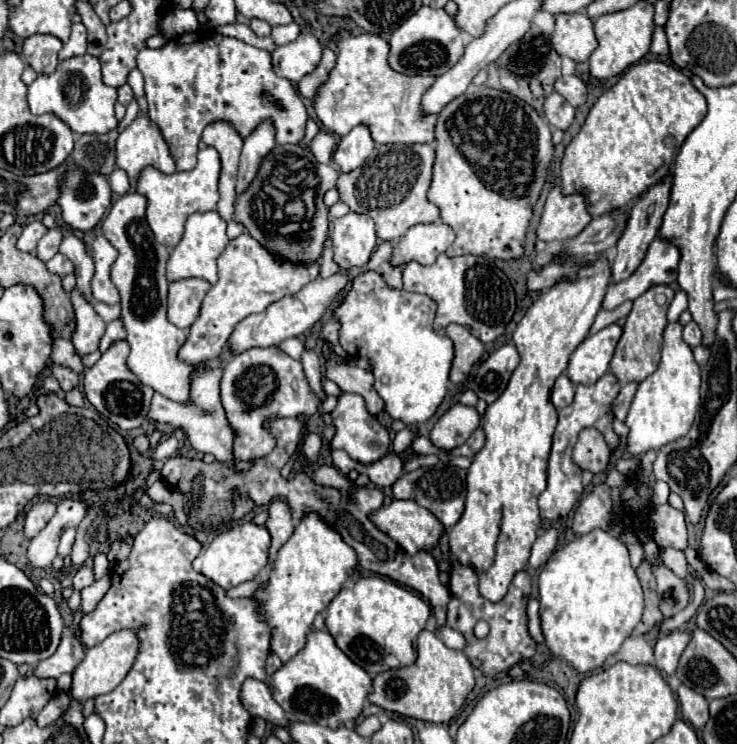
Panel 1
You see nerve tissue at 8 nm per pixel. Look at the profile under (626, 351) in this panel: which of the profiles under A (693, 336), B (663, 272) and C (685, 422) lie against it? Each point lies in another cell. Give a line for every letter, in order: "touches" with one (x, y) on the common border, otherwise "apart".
A: apart
B: touches (650, 287)
C: touches (659, 357)

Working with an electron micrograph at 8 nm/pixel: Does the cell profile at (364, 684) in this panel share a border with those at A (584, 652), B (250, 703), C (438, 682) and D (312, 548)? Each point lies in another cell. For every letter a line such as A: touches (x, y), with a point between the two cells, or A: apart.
A: apart
B: touches (276, 701)
C: touches (372, 688)
D: touches (302, 648)

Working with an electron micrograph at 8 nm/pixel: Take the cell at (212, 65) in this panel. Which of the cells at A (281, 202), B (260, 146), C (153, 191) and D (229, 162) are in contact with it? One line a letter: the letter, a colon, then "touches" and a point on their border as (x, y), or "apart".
A: touches (287, 143)
B: touches (261, 123)
C: touches (194, 166)
D: touches (222, 121)

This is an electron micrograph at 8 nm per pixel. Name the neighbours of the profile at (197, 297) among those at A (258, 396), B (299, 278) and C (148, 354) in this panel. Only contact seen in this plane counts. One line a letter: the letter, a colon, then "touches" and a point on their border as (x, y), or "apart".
A: apart
B: touches (200, 307)
C: touches (166, 312)

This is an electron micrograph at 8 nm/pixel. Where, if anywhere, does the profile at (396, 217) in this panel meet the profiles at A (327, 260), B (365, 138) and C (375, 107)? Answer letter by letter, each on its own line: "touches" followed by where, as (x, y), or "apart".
A: apart
B: touches (362, 164)
C: touches (405, 143)

